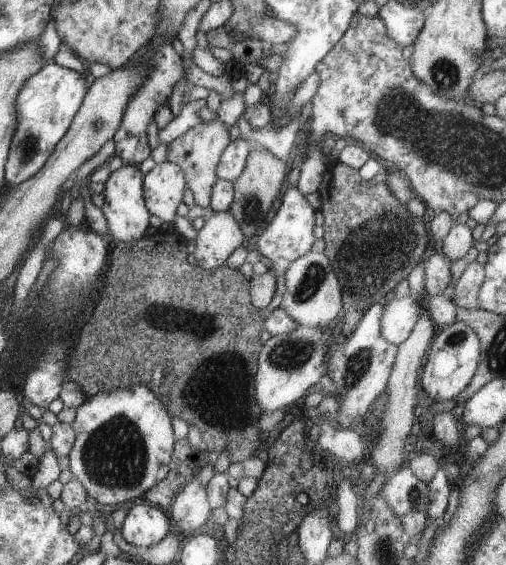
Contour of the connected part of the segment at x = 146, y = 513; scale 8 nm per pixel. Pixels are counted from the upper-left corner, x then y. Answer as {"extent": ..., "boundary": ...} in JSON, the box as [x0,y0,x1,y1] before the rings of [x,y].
{"extent":[120,501,169,548],"boundary":[[[144,501],[128,509],[120,532],[126,543],[148,548],[157,545],[169,533],[168,523],[168,517],[158,507]]]}

